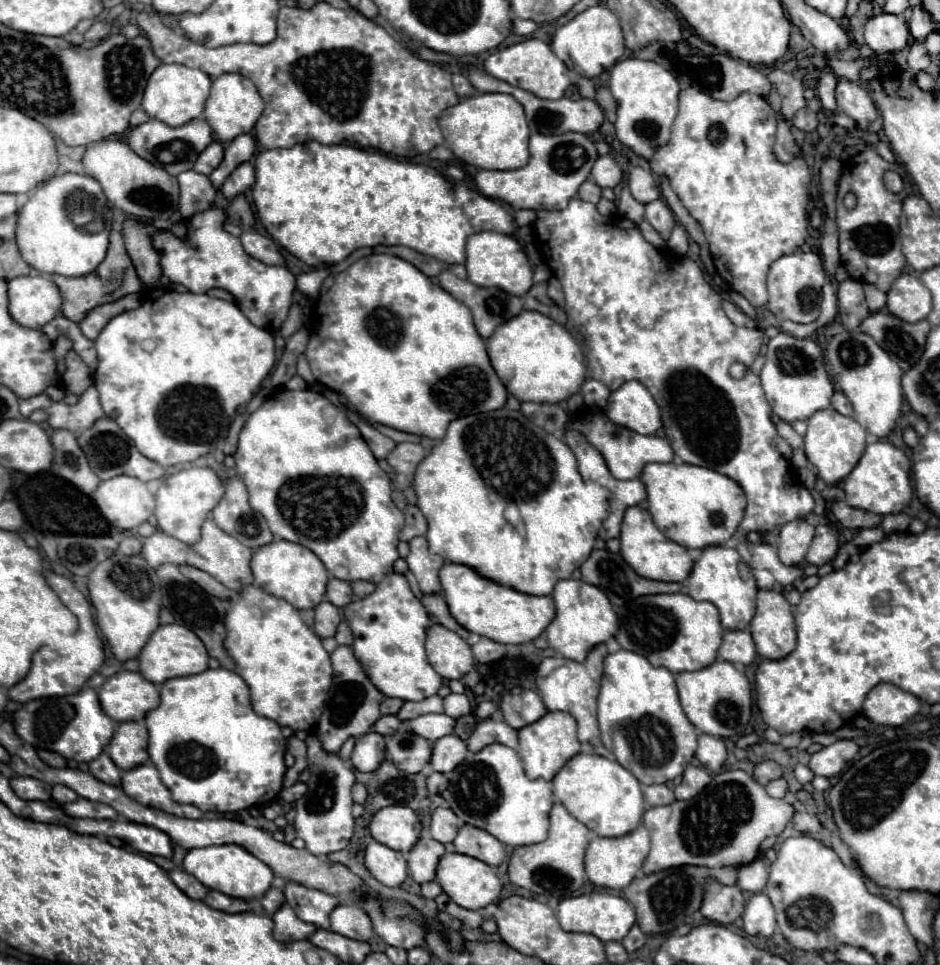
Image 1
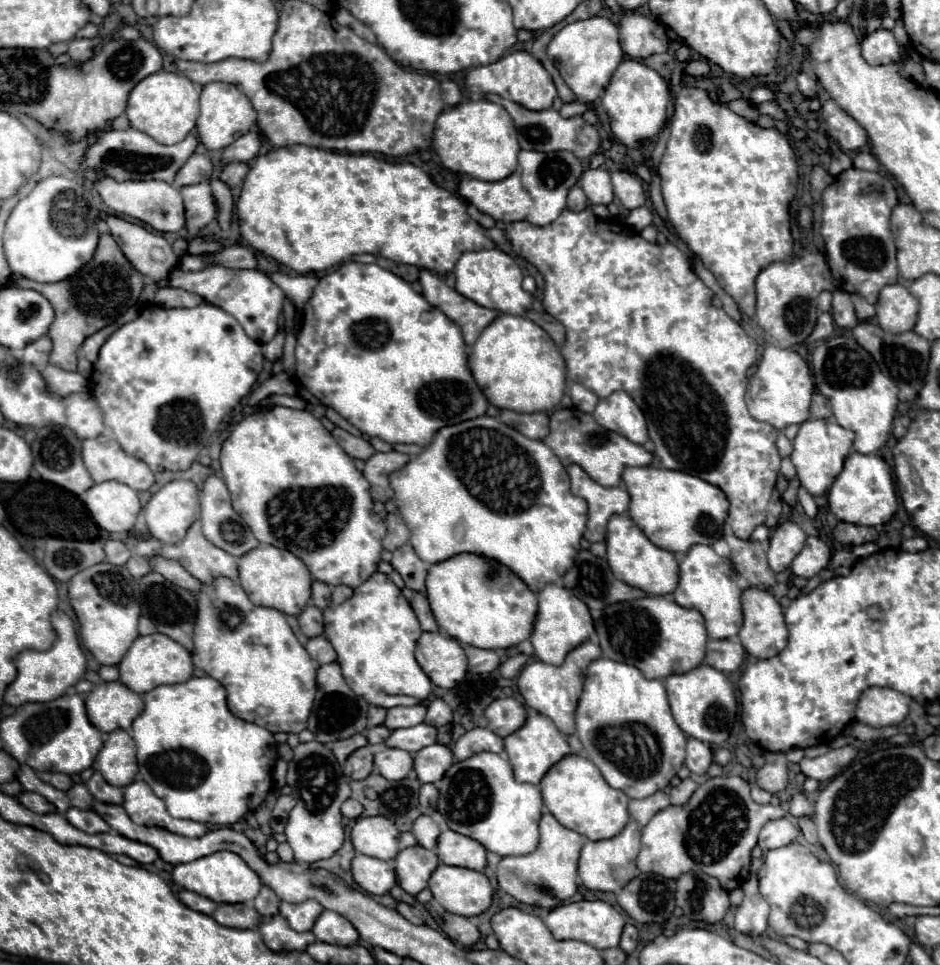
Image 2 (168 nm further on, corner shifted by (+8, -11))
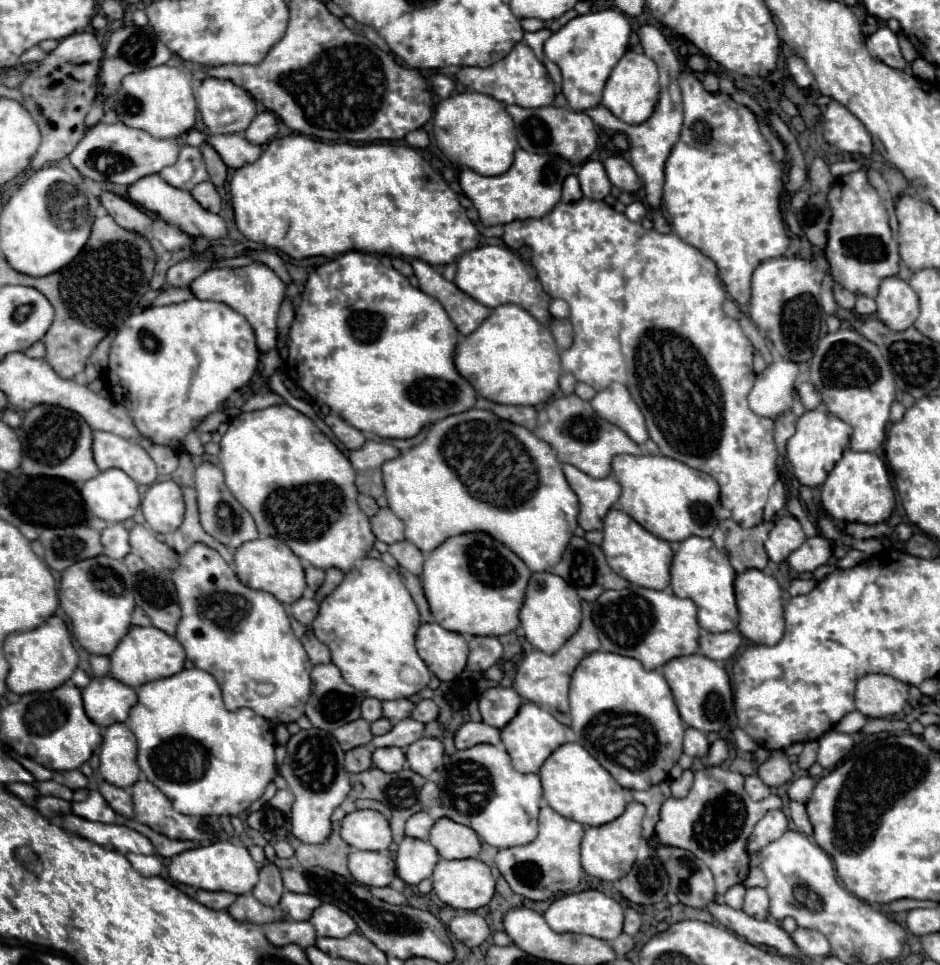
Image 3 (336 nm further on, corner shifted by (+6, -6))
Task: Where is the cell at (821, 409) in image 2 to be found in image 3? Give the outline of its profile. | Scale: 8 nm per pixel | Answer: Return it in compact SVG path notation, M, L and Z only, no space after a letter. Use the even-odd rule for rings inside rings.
M800 383L798 385L798 397L806 409L820 409L820 393L816 393L816 387L812 383Z

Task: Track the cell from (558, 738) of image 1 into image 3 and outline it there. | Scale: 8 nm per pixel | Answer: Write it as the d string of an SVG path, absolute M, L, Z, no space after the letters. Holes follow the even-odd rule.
M524 703L518 709L518 715L502 729L502 743L512 757L512 765L520 773L538 773L540 765L560 747L566 743L566 729L556 717L536 703Z

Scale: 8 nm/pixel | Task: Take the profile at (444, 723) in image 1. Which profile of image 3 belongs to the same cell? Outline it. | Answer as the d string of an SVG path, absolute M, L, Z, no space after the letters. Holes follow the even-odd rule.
M402 719L386 735L374 737L372 745L374 747L402 747L402 749L406 749L420 737L424 737L424 723L412 721L412 719Z

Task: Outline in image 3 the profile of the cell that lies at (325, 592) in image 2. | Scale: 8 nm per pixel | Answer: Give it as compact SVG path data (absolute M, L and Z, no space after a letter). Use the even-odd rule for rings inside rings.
M308 565L308 567L306 567L306 581L308 581L308 587L310 587L312 591L316 591L316 589L324 583L324 571Z

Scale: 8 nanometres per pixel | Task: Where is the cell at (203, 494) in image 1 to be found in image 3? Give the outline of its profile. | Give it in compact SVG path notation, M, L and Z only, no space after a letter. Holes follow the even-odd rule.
M162 481L146 491L142 513L156 533L170 533L170 529L178 529L180 521L184 521L184 497L180 489L176 481Z

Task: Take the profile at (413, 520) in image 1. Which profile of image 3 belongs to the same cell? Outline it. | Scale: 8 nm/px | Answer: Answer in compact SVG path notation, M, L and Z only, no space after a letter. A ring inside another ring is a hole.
M388 507L380 509L372 517L372 531L380 541L384 541L388 545L404 539L404 523Z

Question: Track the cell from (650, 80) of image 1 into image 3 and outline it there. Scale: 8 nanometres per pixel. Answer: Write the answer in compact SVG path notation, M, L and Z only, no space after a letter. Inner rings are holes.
M626 51L626 55L618 61L610 79L606 81L602 105L608 107L624 123L638 125L638 123L644 123L654 113L658 101L660 101L660 83L658 83L656 63L650 57L646 57L644 53Z

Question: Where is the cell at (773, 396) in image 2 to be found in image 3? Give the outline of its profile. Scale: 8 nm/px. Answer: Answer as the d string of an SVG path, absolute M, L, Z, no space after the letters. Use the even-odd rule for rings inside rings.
M776 357L760 375L756 375L754 387L748 395L750 409L760 417L770 419L790 411L794 403L794 383L798 373L798 363Z

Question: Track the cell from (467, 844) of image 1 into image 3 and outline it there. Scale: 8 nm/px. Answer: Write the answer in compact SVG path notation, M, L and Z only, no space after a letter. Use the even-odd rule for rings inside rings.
M442 817L434 823L430 831L430 843L436 847L442 859L470 859L480 853L478 835L460 823L454 823L448 817Z

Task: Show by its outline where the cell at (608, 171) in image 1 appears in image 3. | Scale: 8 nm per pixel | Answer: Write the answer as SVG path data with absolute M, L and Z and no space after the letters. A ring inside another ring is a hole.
M586 161L580 171L578 171L578 179L580 179L580 187L584 197L588 199L604 199L606 195L610 195L612 191L612 183L608 181L606 169L600 161Z

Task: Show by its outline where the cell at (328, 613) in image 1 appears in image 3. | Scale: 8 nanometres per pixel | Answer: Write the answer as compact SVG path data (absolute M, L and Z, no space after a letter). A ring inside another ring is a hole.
M308 597L298 599L298 601L292 603L292 607L290 607L292 615L294 615L302 625L306 625L306 627L316 619L318 609L320 609L320 603L318 603L316 599L308 599Z

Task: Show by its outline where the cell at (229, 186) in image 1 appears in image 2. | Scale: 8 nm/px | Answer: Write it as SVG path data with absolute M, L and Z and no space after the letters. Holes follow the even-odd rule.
M228 162L220 170L220 178L230 188L234 188L234 186L242 184L242 178L246 176L246 172L248 172L248 164L244 164L244 162Z

